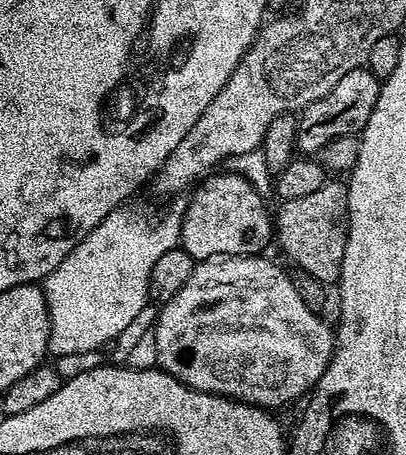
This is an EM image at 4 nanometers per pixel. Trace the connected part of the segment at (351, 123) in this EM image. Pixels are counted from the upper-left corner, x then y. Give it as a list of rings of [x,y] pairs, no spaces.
[[[368,67],[348,70],[348,74],[344,74],[344,78],[340,78],[340,82],[332,86],[332,90],[328,90],[328,94],[316,98],[316,102],[302,109],[297,117],[297,151],[302,154],[317,154],[329,140],[361,133],[376,106],[379,87],[380,80]]]

